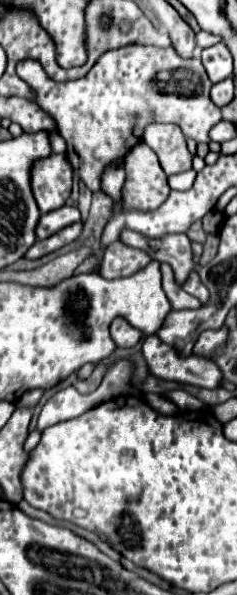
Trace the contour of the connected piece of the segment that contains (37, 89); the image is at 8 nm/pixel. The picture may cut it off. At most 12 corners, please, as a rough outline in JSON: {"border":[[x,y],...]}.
{"border":[[111,49],[77,81],[17,75],[91,191],[149,123],[209,143],[201,59]]}

